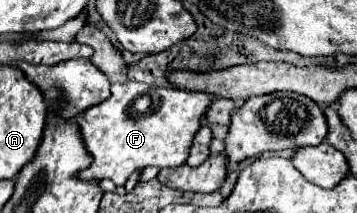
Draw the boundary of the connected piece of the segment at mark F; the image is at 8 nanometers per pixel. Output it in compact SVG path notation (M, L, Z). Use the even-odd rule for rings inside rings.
M113 83L111 97L75 117L75 123L81 129L87 151L93 155L93 163L79 177L81 179L111 179L115 185L125 185L127 177L135 169L143 169L149 165L157 167L177 167L183 165L189 157L189 149L193 145L193 137L201 127L201 119L211 107L213 99L201 91L183 91L169 87L155 87L147 83Z

